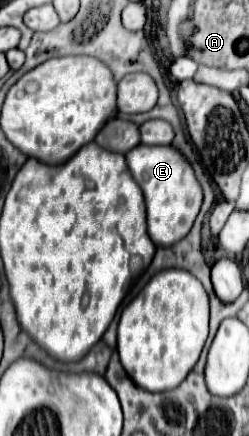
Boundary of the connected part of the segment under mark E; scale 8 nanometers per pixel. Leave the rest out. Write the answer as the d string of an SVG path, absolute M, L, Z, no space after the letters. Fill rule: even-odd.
M137 145L127 155L127 165L143 189L147 203L147 231L157 247L171 247L183 239L199 215L203 189L193 173L193 167L173 145Z

